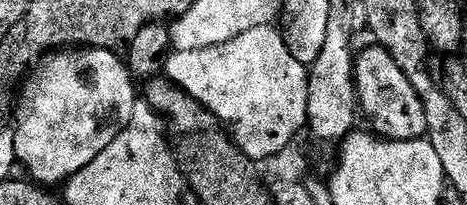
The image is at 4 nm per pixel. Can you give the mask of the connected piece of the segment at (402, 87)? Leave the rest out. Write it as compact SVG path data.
M372 44L370 48L364 53L360 52L355 59L353 80L362 116L364 113L372 125L370 128L388 141L418 141L426 138L425 107L421 107L421 99L417 91L413 91L413 83L409 83L405 71L393 63L393 55L389 55L389 51L377 44Z

